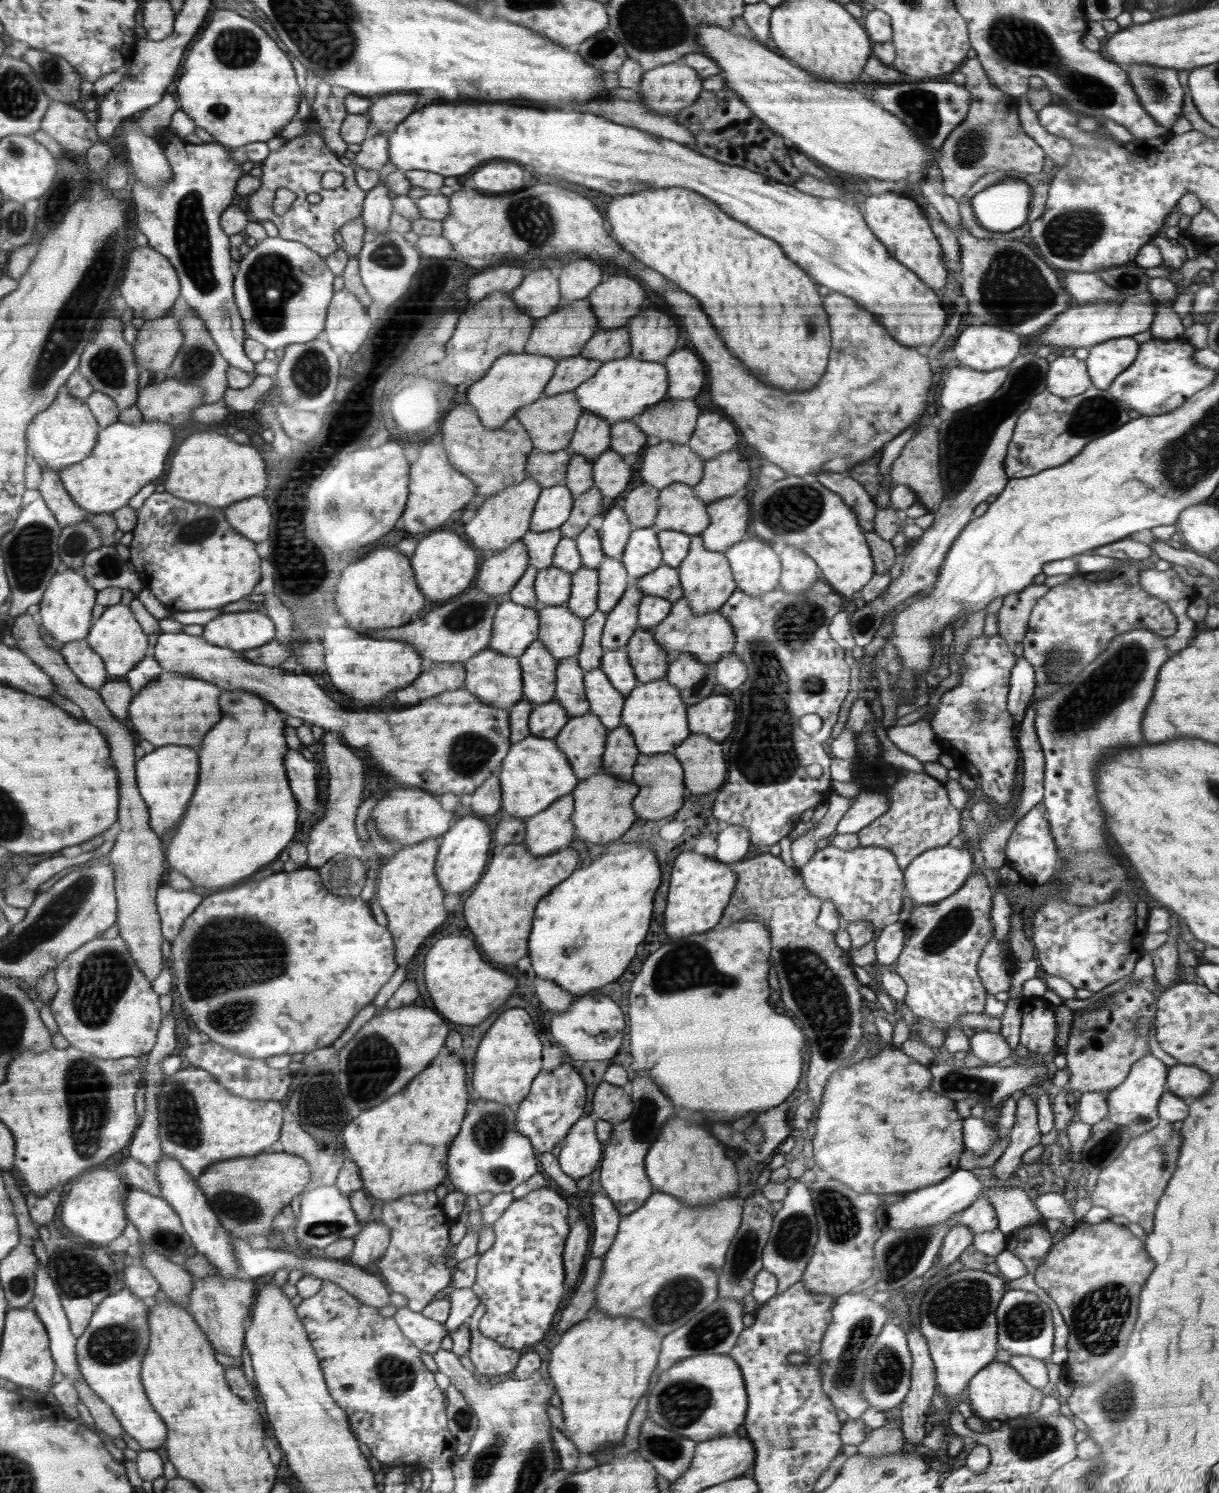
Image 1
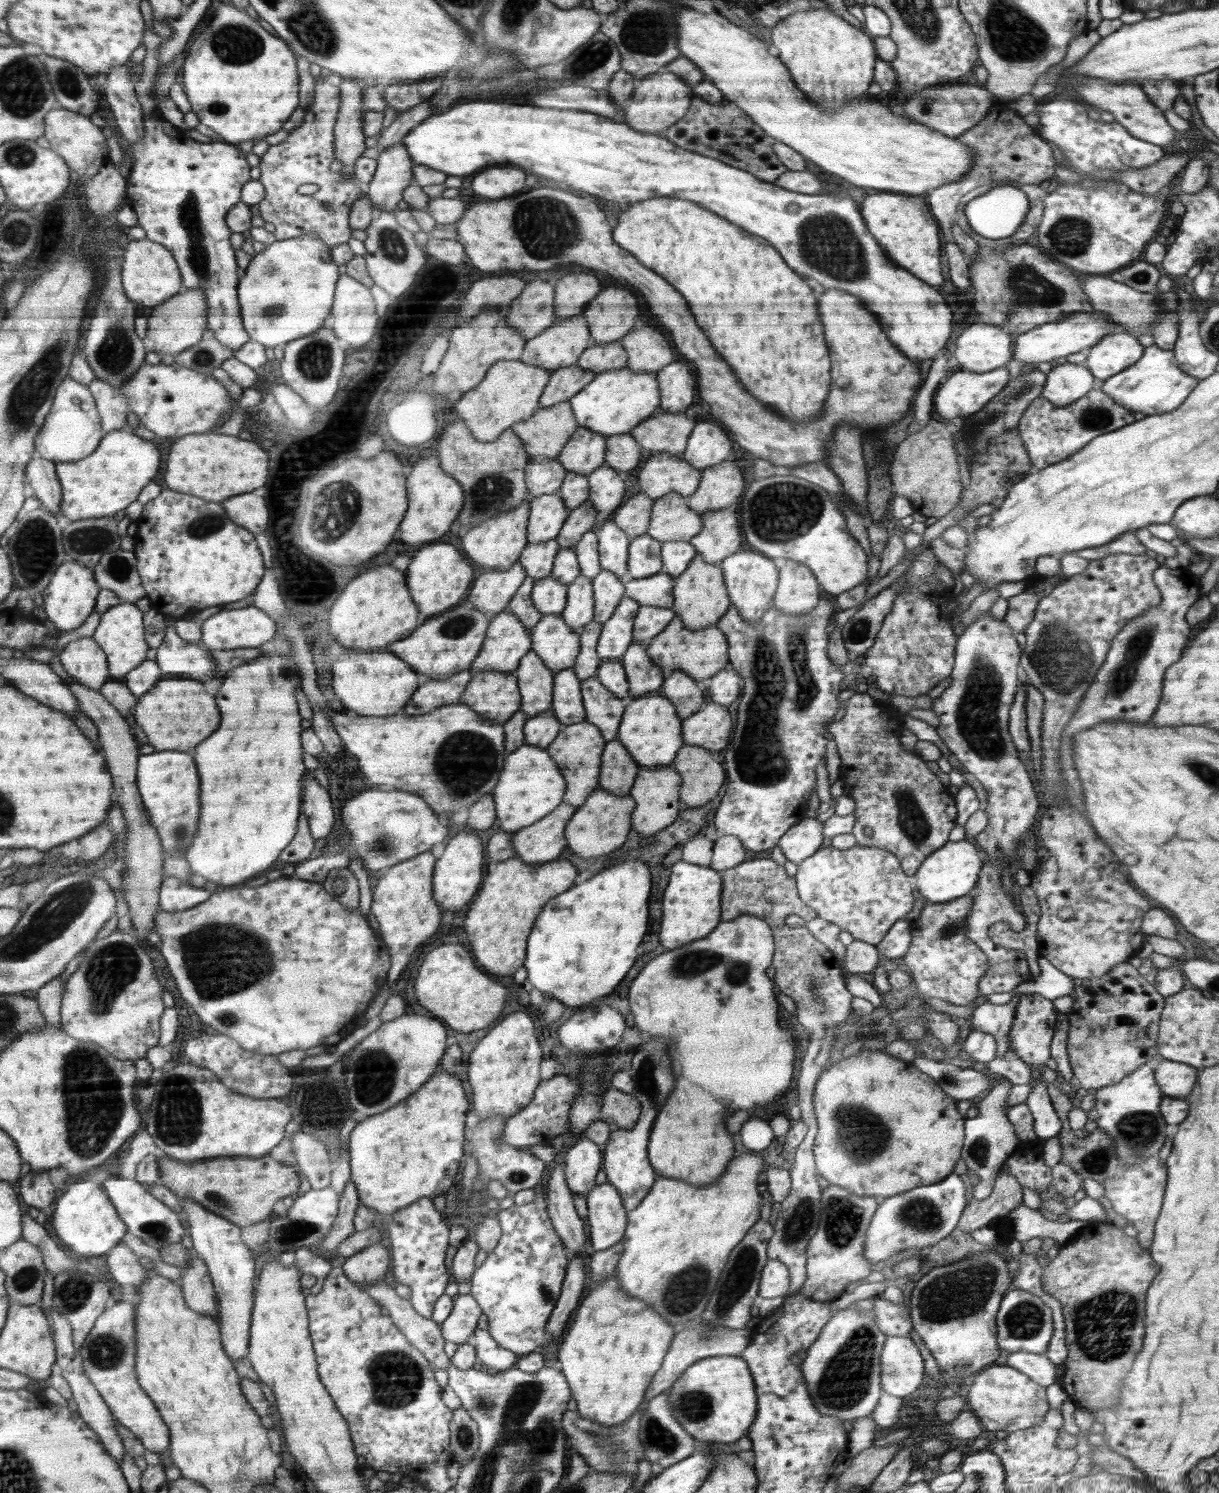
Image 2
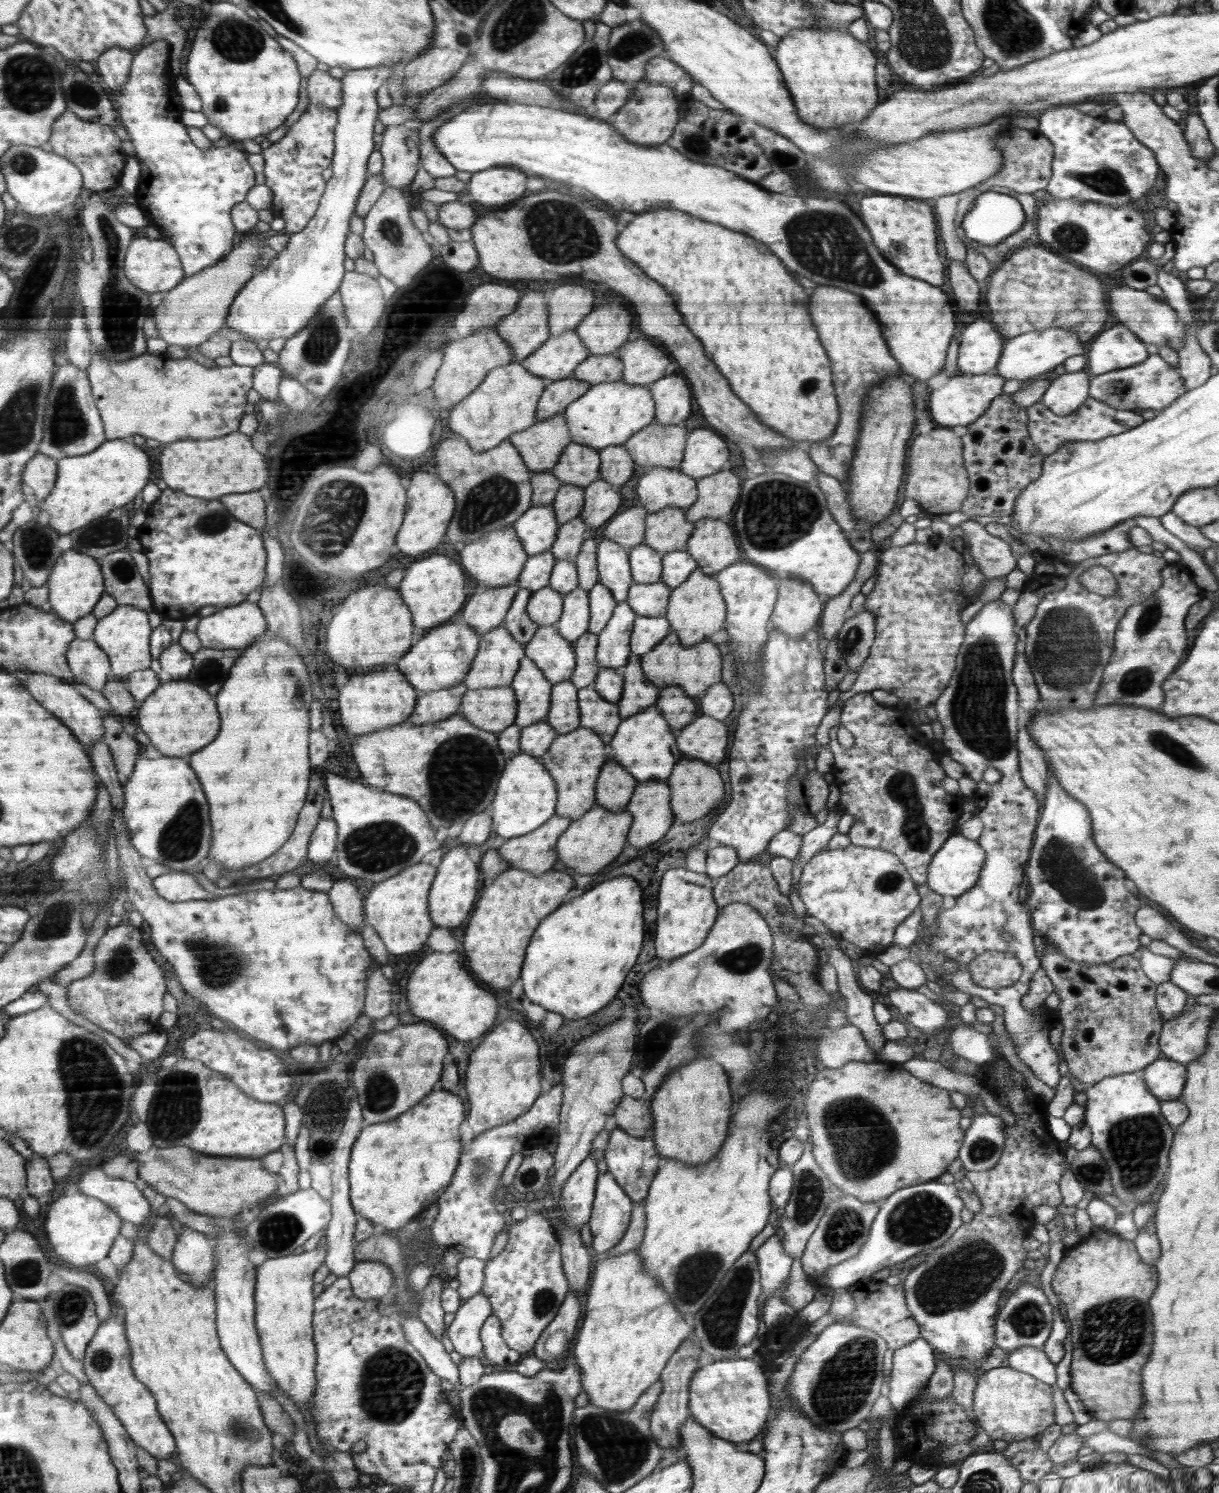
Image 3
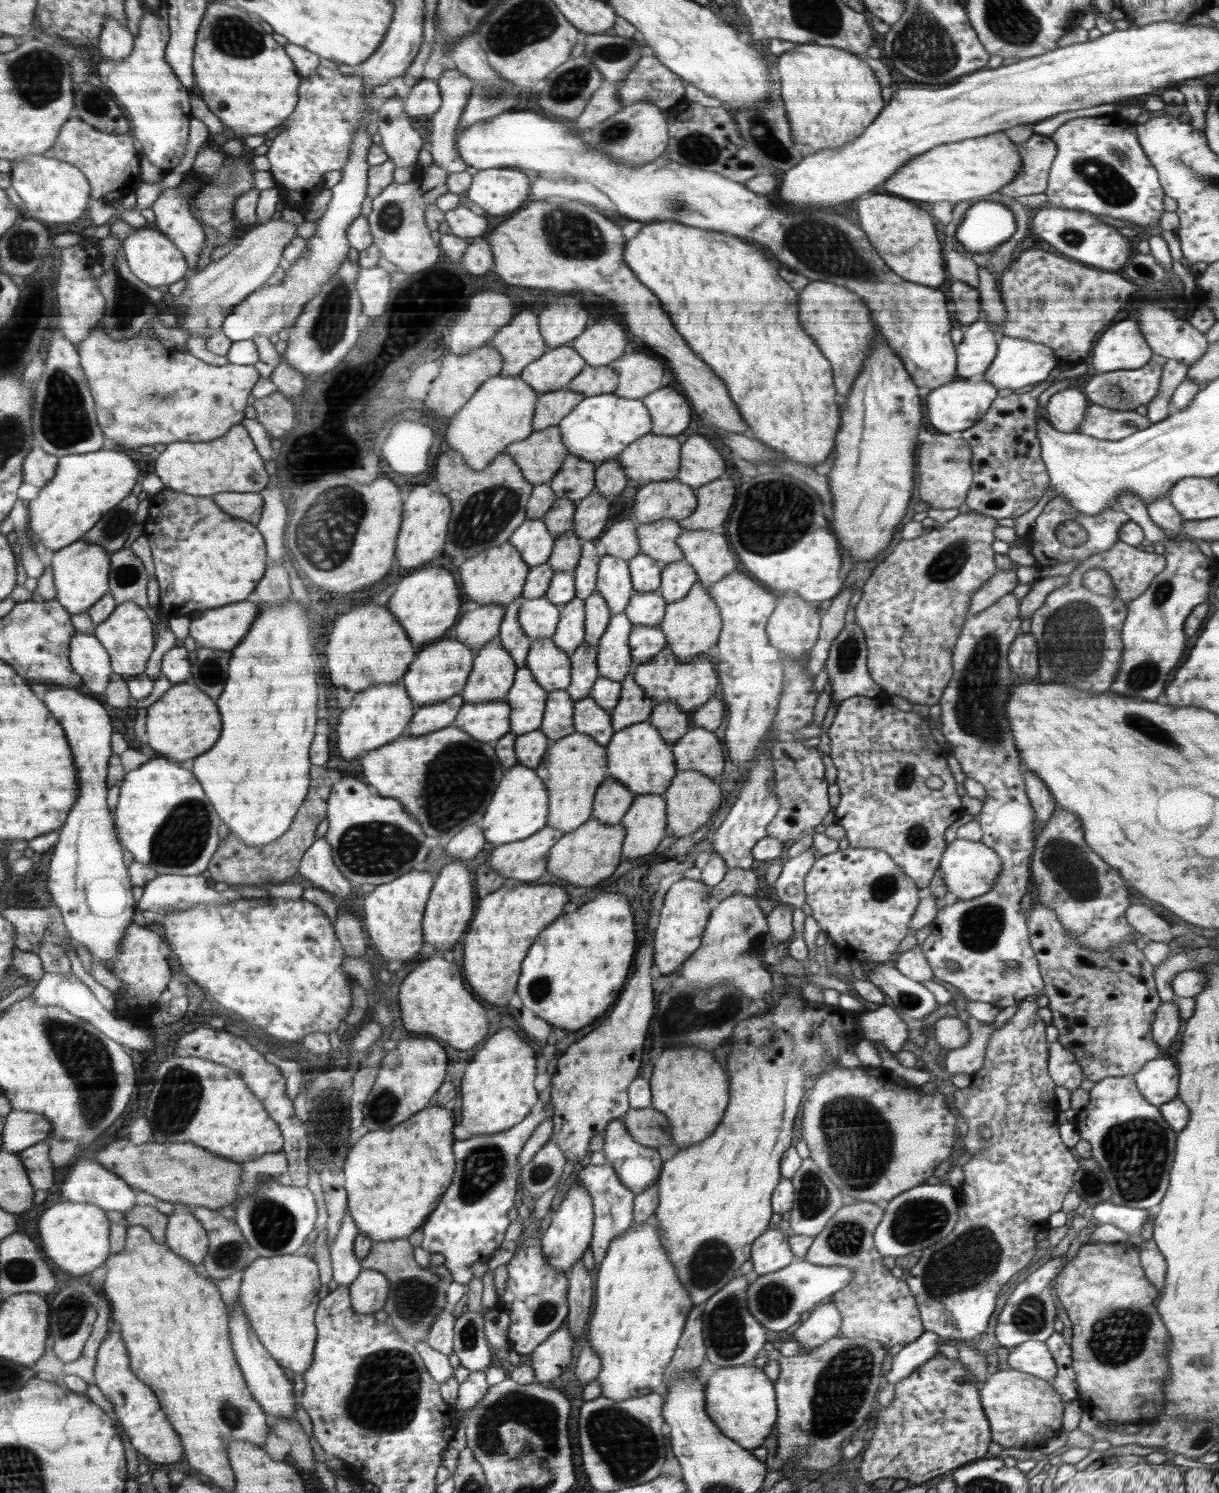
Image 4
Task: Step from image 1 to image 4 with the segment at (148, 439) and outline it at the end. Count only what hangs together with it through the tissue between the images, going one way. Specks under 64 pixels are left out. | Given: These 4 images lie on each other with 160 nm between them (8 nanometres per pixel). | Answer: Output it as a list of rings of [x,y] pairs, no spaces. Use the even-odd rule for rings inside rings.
[[[99,450],[89,453],[74,453],[60,459],[59,470],[55,478],[29,503],[28,531],[39,538],[40,543],[48,550],[60,551],[80,540],[97,523],[108,510],[124,500],[137,483],[138,468],[130,456],[116,450]]]

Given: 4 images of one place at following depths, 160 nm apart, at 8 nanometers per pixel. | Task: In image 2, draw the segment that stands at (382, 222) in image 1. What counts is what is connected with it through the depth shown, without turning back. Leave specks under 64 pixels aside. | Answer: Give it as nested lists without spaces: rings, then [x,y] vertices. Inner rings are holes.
[[[400,142],[383,150],[377,160],[377,167],[369,182],[367,197],[378,211],[394,211],[403,200],[403,192],[412,180],[412,156]]]

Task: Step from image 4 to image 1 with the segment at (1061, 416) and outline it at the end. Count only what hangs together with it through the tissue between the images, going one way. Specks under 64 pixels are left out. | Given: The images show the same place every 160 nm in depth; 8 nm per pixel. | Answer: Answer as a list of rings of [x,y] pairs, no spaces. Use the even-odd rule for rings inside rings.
[[[1059,354],[1049,364],[1045,381],[1048,391],[1064,399],[1082,394],[1092,386],[1085,360],[1080,360],[1074,355],[1064,357]]]

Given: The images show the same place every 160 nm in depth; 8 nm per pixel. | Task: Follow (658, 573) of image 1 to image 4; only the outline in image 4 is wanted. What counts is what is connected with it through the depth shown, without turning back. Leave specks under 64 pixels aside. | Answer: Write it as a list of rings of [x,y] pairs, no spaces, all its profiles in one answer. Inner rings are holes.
[[[655,591],[635,592],[624,613],[634,626],[660,626],[666,605],[664,598]]]

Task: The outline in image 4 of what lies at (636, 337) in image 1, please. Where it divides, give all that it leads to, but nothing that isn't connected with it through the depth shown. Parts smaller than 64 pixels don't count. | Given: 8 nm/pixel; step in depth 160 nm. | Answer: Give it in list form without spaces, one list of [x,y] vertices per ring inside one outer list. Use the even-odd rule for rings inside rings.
[[[639,350],[625,353],[610,365],[619,375],[619,384],[615,394],[620,398],[644,399],[644,397],[659,390],[664,374],[663,359],[658,358]]]

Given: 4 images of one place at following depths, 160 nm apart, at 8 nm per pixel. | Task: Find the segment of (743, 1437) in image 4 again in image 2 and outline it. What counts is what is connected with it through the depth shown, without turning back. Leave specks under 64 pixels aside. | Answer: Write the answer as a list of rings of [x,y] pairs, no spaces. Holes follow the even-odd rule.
[[[735,1355],[712,1356],[694,1362],[684,1370],[682,1375],[678,1376],[678,1380],[664,1394],[668,1394],[668,1404],[676,1422],[699,1444],[735,1443],[747,1436],[748,1429],[752,1427],[756,1416],[756,1392],[754,1392],[752,1374],[748,1370],[746,1361]]]

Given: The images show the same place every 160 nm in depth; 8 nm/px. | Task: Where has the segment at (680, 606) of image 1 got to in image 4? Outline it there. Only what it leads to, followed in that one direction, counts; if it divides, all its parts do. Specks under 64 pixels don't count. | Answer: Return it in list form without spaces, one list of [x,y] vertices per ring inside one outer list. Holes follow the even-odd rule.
[[[669,646],[664,647],[650,661],[637,666],[635,675],[636,684],[644,689],[644,693],[654,703],[660,704],[665,700],[676,702],[682,712],[692,714],[698,708],[702,707],[712,697],[718,688],[718,679],[714,666],[707,653],[702,652],[690,662],[679,661],[675,653],[671,651]]]

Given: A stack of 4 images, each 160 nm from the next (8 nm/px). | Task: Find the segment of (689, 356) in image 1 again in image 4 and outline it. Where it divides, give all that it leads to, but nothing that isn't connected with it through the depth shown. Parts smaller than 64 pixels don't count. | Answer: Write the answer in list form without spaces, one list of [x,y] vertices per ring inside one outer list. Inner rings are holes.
[[[668,385],[648,394],[643,402],[651,414],[651,434],[676,437],[692,420],[692,410],[686,398]]]

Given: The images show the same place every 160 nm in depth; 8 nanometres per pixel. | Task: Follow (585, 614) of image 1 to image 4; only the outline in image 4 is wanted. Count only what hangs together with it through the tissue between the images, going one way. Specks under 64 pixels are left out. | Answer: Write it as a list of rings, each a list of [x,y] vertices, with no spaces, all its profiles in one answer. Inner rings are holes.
[[[574,597],[564,604],[559,624],[551,637],[564,652],[571,654],[584,643],[585,637],[585,600]]]

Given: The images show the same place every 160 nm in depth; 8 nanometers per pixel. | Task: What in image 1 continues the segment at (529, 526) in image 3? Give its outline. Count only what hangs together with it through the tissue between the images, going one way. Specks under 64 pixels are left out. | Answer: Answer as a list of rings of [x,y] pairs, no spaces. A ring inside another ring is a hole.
[[[566,485],[544,488],[531,516],[530,530],[546,532],[562,527],[571,516],[575,499]]]

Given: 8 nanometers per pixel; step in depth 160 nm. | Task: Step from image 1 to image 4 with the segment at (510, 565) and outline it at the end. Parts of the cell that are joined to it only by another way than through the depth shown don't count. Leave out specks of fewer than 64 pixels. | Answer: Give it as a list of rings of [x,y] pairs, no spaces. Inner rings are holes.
[[[501,604],[468,606],[451,636],[477,652],[498,636],[506,607]]]

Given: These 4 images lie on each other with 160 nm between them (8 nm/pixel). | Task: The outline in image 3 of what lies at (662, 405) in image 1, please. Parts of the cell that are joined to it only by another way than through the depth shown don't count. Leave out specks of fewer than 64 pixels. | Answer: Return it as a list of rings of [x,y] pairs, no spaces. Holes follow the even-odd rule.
[[[654,420],[626,441],[624,447],[635,464],[642,468],[662,466],[679,469],[686,452],[689,432],[685,426],[660,425]]]

